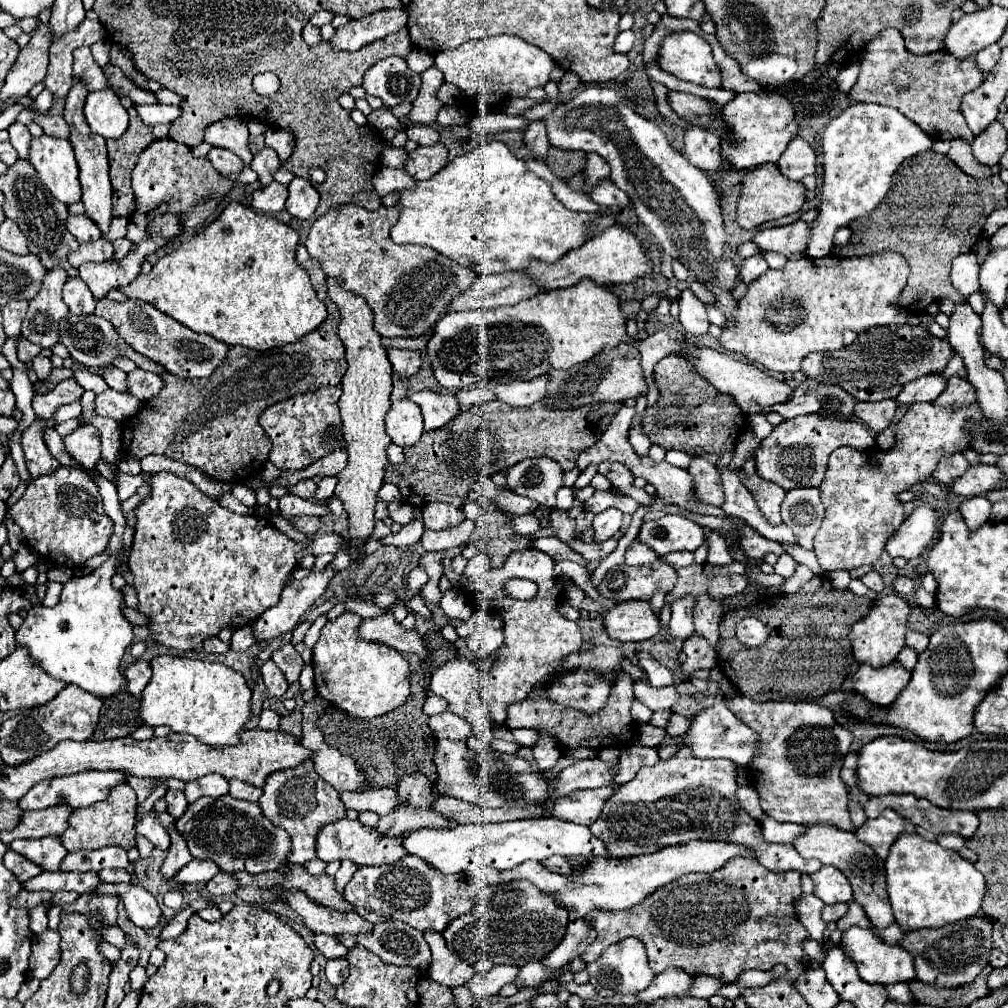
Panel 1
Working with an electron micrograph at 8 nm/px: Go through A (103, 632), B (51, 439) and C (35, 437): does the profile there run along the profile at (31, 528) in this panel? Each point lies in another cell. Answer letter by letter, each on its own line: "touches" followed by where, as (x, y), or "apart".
A: touches (105, 511)
B: touches (69, 465)
C: touches (47, 474)

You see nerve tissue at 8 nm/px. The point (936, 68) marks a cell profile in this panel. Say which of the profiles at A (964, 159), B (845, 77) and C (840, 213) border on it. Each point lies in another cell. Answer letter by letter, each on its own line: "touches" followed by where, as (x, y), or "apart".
A: touches (961, 139)
B: touches (857, 77)
C: touches (900, 113)

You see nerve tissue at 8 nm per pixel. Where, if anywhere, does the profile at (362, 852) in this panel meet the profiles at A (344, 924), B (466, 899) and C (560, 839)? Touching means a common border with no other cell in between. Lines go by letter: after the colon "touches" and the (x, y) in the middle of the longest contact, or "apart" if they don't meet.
A: apart
B: touches (383, 863)
C: touches (402, 845)

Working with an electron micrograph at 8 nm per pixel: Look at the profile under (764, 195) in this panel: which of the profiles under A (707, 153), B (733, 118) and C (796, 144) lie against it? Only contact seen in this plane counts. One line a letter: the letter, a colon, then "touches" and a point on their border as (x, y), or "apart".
A: apart
B: touches (760, 164)
C: touches (785, 175)

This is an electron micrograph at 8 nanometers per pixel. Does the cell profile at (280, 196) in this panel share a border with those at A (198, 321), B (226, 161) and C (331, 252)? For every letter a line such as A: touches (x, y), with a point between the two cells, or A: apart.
A: touches (259, 211)
B: apart
C: apart

